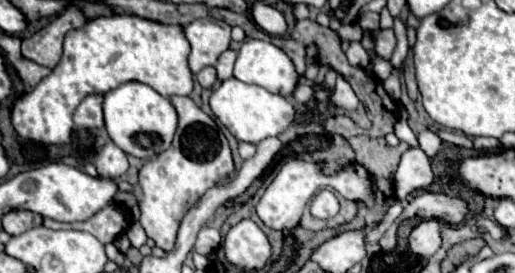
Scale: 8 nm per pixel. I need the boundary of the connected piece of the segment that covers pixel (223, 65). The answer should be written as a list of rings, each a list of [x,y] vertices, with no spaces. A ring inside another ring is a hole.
[[[228,49],[226,53],[220,55],[220,59],[218,59],[218,63],[216,63],[218,81],[224,81],[224,79],[230,79],[230,77],[232,77],[234,61],[236,61],[236,51],[232,51],[232,49]]]

